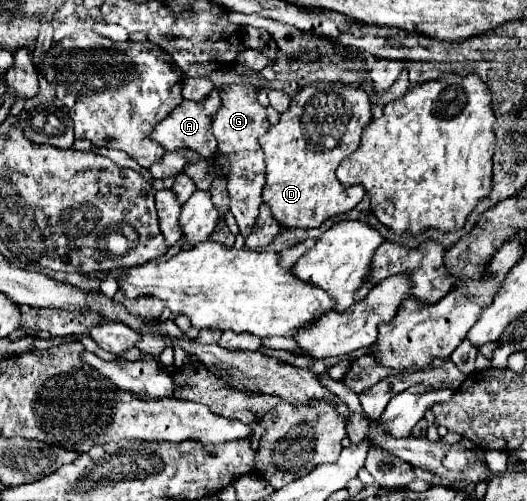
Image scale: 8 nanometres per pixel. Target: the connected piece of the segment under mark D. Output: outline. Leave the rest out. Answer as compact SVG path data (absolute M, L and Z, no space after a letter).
M309 83L293 97L277 125L271 125L259 143L265 151L267 183L263 201L285 227L319 227L325 219L351 211L365 195L363 185L345 187L335 177L339 163L361 141L363 127L371 121L369 95L353 83Z

